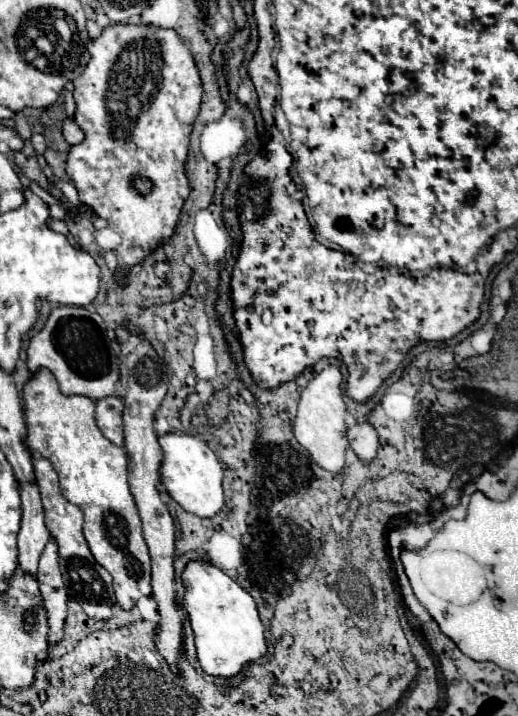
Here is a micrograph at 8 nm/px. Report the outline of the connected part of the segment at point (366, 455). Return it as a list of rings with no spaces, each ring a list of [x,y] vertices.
[[[355,423],[351,429],[347,429],[347,439],[359,461],[371,463],[375,459],[379,441],[377,441],[377,431],[369,423]]]

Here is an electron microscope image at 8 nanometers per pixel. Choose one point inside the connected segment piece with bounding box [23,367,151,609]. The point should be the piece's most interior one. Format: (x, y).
(93, 474)

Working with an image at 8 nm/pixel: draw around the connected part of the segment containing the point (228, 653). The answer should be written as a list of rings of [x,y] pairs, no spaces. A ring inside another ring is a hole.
[[[189,561],[183,571],[183,585],[183,609],[189,615],[195,633],[197,659],[205,673],[233,677],[241,671],[243,665],[267,653],[265,627],[259,619],[257,603],[237,581],[233,581],[209,561]]]

